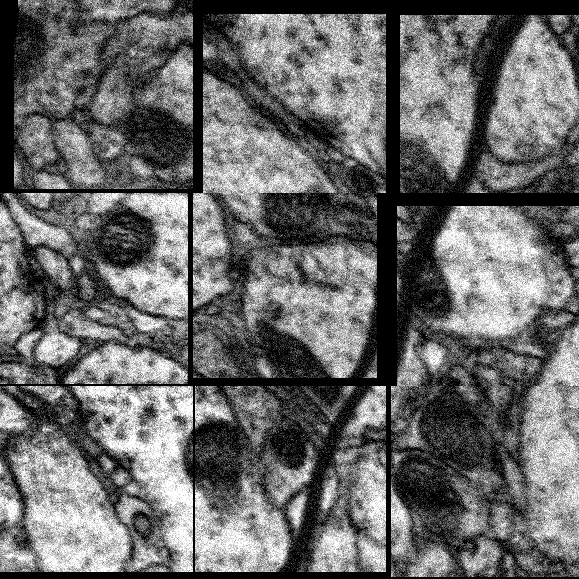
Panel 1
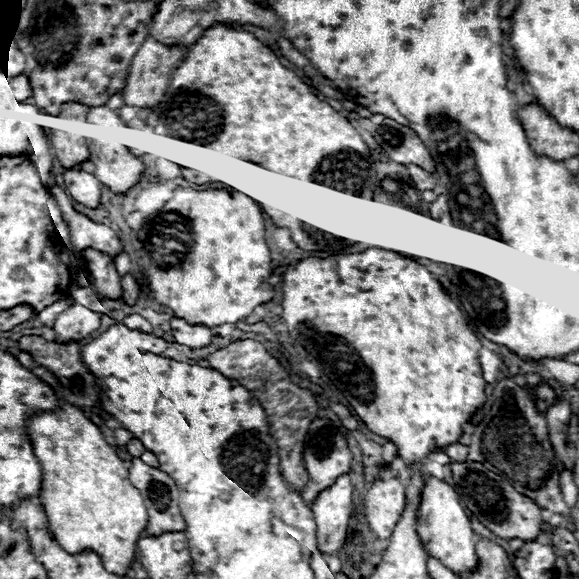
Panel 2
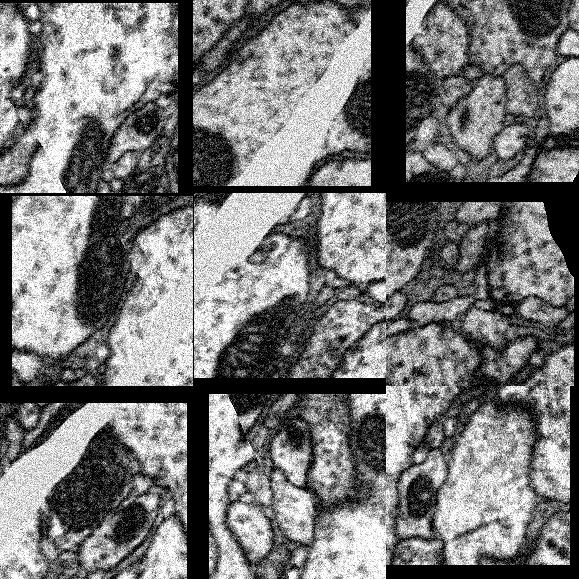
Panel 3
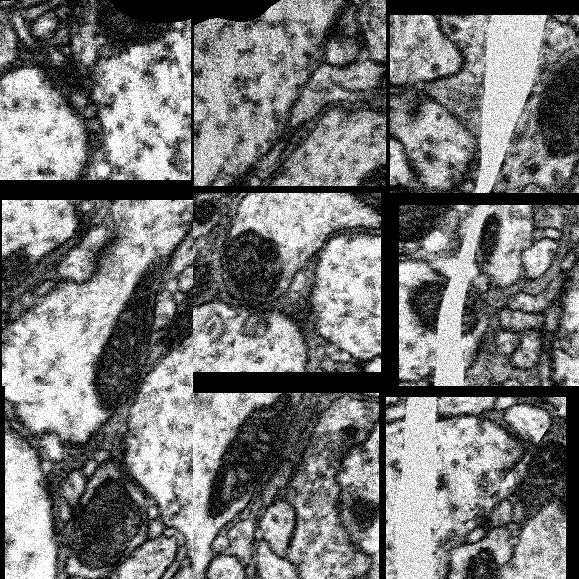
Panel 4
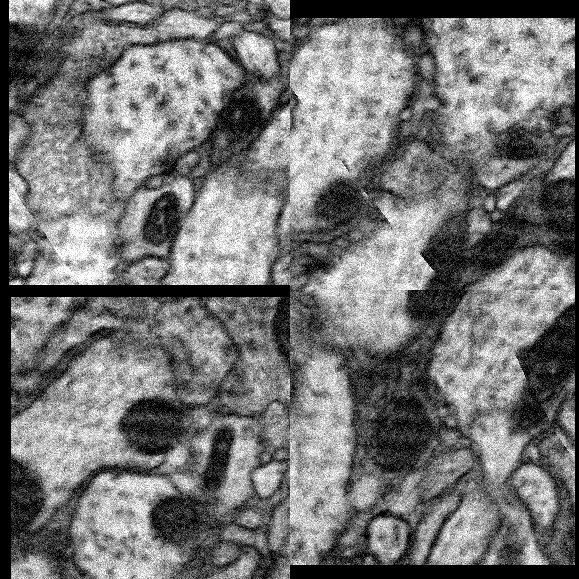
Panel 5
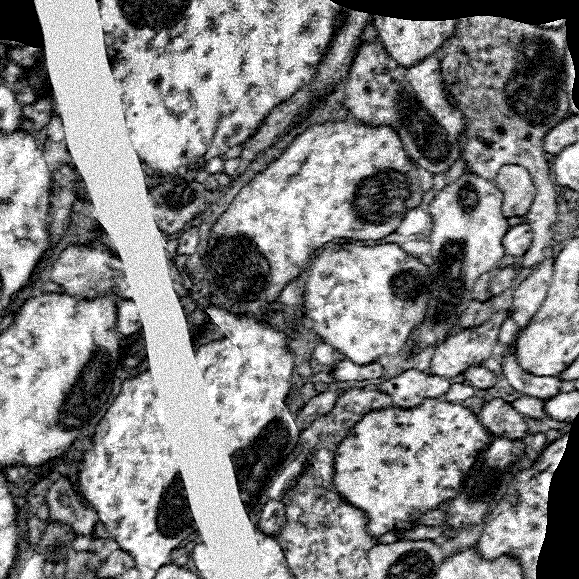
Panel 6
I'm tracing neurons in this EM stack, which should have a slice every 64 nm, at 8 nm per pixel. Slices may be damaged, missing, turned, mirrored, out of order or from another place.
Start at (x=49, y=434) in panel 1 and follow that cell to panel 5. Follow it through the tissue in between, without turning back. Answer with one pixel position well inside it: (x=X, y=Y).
(x=222, y=258)

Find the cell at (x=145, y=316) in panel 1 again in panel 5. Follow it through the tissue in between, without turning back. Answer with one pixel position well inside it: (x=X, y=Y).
(x=137, y=12)

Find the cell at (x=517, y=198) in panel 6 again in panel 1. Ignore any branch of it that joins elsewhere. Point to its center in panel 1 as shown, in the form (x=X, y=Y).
(x=34, y=141)

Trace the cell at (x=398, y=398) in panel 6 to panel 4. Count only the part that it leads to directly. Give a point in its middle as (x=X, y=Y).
(x=454, y=402)

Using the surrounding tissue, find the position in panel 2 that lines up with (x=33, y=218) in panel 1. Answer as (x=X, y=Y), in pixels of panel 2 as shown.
(x=81, y=216)

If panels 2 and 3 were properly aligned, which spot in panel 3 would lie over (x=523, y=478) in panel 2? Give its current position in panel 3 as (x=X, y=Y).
(x=85, y=511)

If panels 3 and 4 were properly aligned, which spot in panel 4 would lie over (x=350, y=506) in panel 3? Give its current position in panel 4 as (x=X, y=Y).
(x=331, y=578)

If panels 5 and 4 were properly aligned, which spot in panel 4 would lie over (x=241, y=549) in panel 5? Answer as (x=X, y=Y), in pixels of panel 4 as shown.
(x=523, y=333)

